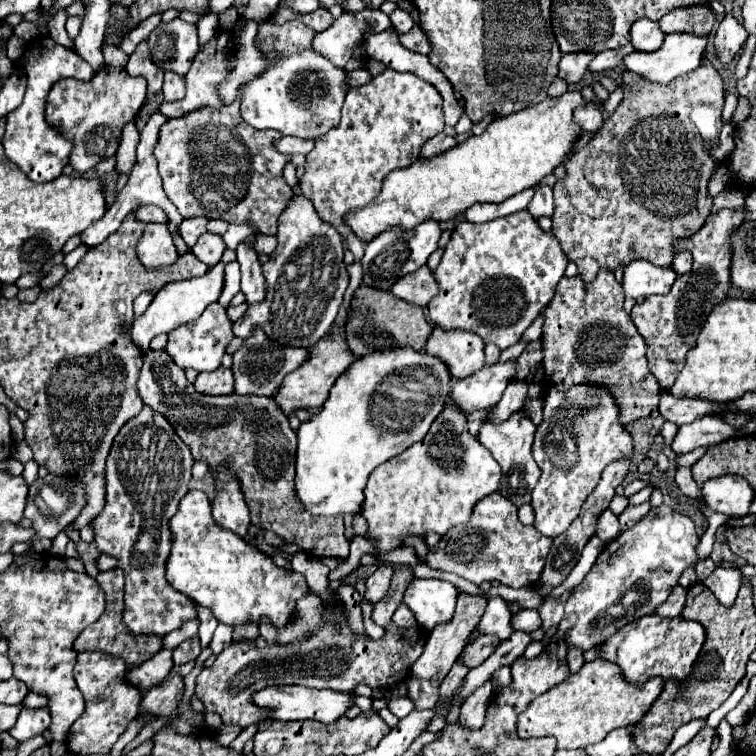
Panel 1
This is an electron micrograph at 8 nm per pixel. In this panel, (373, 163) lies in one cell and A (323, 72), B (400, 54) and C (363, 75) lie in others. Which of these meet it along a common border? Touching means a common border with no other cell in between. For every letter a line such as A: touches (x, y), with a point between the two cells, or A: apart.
A: touches (339, 118)
B: touches (425, 81)
C: touches (362, 84)

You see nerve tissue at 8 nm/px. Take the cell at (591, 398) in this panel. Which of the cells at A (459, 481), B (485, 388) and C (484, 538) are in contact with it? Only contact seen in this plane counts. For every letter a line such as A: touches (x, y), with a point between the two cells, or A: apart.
A: apart
B: apart
C: touches (541, 533)

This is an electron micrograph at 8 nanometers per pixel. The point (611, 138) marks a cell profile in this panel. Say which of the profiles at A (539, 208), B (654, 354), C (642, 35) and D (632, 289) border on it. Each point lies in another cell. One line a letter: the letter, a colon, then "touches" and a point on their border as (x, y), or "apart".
A: touches (553, 201)
B: touches (694, 233)
C: apart
D: touches (648, 261)

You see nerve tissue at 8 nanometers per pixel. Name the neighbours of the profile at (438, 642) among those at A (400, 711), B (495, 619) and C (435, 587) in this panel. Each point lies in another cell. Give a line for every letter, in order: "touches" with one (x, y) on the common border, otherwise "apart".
A: touches (411, 701)
B: touches (481, 615)
C: touches (451, 616)

